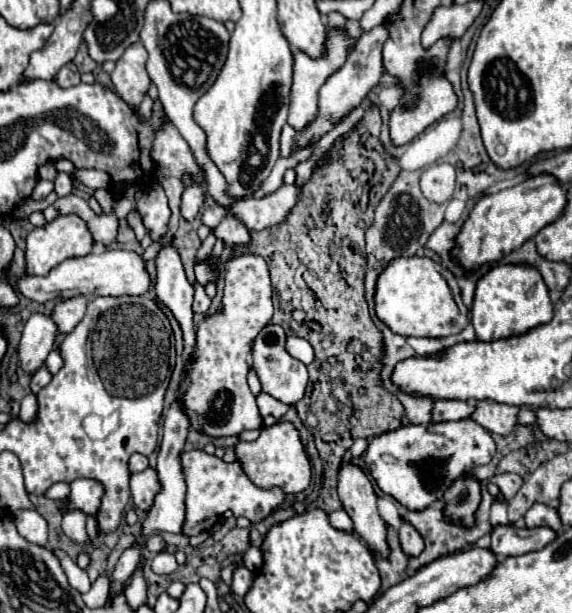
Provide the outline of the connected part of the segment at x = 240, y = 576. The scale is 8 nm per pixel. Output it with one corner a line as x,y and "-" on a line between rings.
237,565
235,571
233,571
233,581
231,581
231,593
243,597
249,587
253,583
253,573
249,569
245,569
243,565

